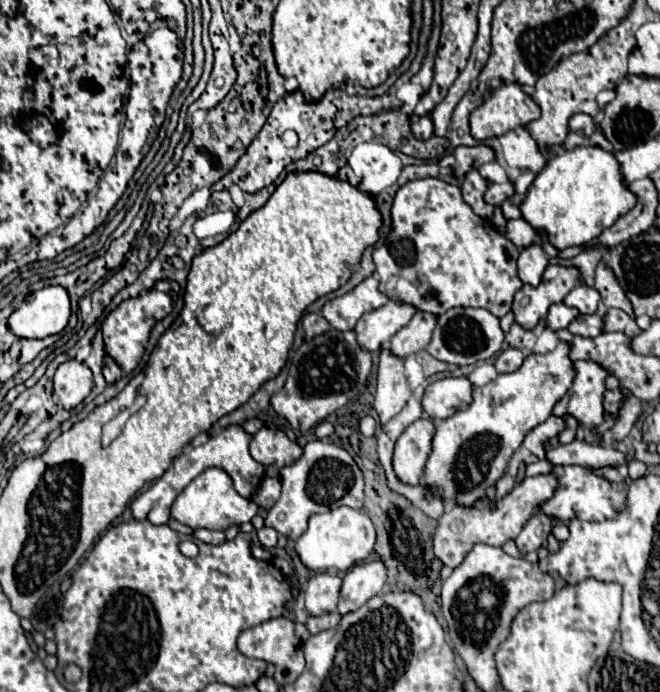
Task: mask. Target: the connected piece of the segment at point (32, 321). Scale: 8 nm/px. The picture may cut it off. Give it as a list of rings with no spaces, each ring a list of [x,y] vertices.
[[[45,286],[29,294],[9,316],[9,328],[21,338],[45,338],[61,332],[71,314],[71,302],[61,286]]]

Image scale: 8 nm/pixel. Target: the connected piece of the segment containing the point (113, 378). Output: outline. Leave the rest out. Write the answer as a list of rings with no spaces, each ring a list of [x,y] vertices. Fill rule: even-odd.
[[[105,356],[105,366],[103,366],[103,376],[105,376],[105,382],[107,384],[113,384],[113,382],[117,382],[119,378],[121,378],[121,368],[109,358],[109,356]]]

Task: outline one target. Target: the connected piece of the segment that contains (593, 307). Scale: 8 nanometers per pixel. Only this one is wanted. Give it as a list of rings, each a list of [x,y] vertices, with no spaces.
[[[579,284],[575,286],[567,296],[565,296],[565,304],[577,308],[581,314],[593,314],[597,312],[597,304],[599,304],[601,296],[595,288],[587,286],[587,284]]]

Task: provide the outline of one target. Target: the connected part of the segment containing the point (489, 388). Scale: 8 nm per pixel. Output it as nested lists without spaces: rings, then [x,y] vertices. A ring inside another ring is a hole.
[[[559,342],[555,350],[545,354],[531,354],[523,360],[523,366],[509,374],[499,374],[489,384],[473,390],[473,402],[467,410],[459,410],[445,420],[435,420],[435,438],[433,452],[425,466],[425,482],[429,488],[435,488],[439,496],[457,496],[457,504],[471,506],[477,498],[485,496],[485,488],[493,486],[503,472],[515,450],[521,446],[527,432],[531,432],[537,424],[543,424],[549,416],[557,400],[565,396],[571,388],[575,376],[573,362],[569,360],[569,342]]]

